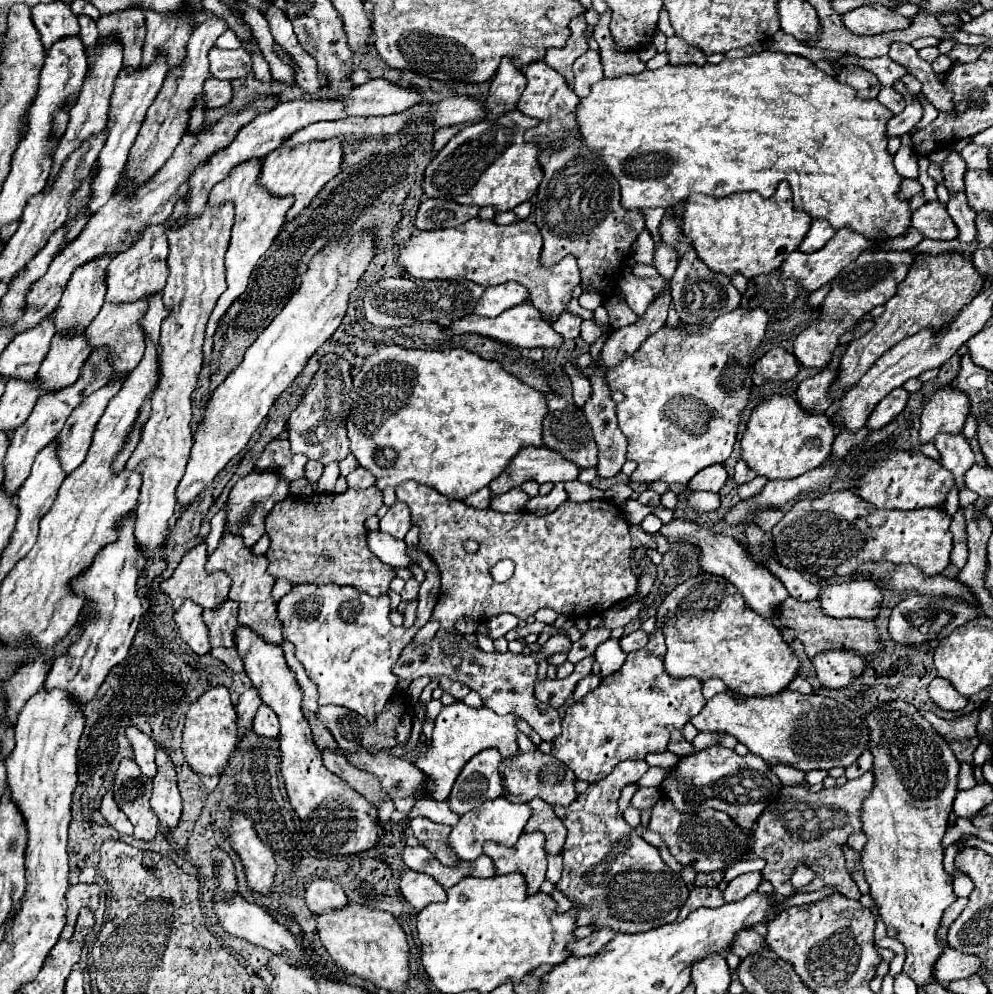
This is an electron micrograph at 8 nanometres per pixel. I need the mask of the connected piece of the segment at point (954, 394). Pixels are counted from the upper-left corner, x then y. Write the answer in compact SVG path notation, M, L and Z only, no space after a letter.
M953 387L937 391L923 409L921 415L921 443L931 443L939 433L957 435L963 431L965 419L969 415L969 401L965 393Z

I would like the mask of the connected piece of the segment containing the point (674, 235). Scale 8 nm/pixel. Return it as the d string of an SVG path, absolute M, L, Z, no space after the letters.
M667 209L667 213L663 215L661 219L661 225L659 225L659 231L661 231L661 237L667 245L671 245L679 257L683 257L689 249L691 249L691 243L685 241L683 233L681 233L681 227L679 227L679 221L675 219L673 211Z

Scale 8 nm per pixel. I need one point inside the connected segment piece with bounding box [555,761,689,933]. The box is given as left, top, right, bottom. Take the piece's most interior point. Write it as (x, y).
(621, 881)

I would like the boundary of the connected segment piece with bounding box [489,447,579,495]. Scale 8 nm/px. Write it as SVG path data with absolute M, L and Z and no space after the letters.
M523 447L507 467L507 473L491 481L489 487L495 495L501 495L513 487L519 487L529 479L537 483L547 483L547 481L559 483L559 481L577 479L577 475L579 475L579 467L567 461L561 453L549 447Z

